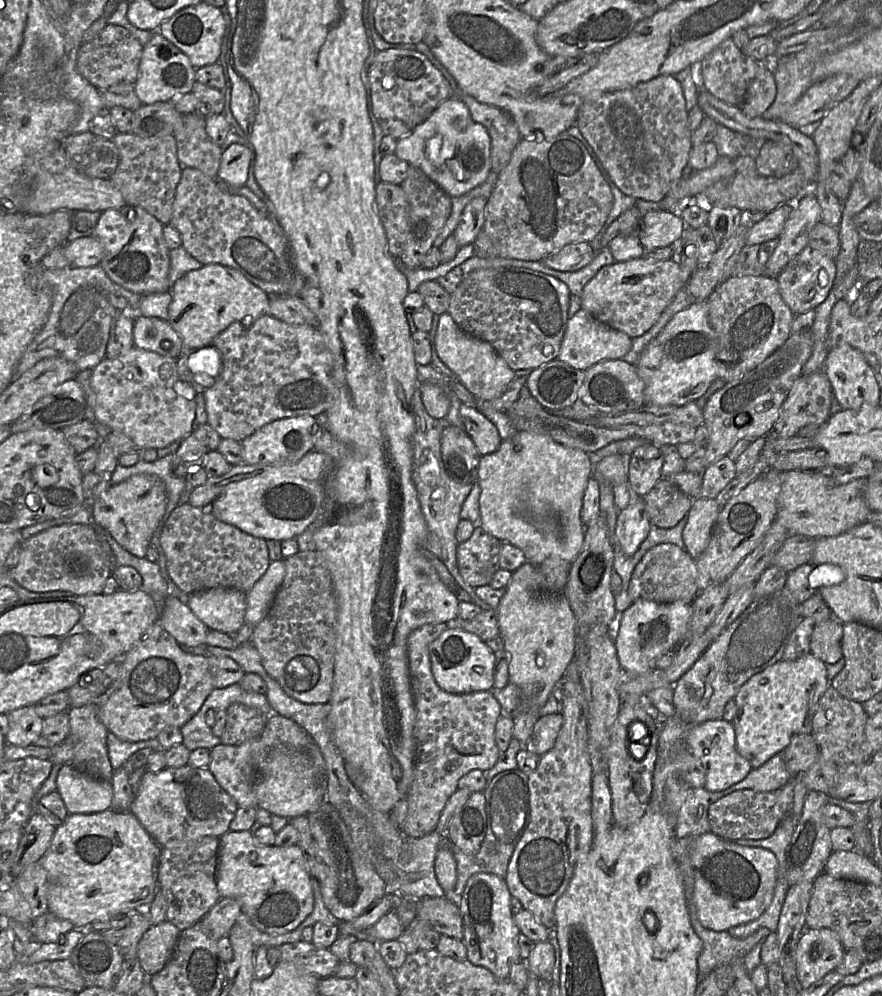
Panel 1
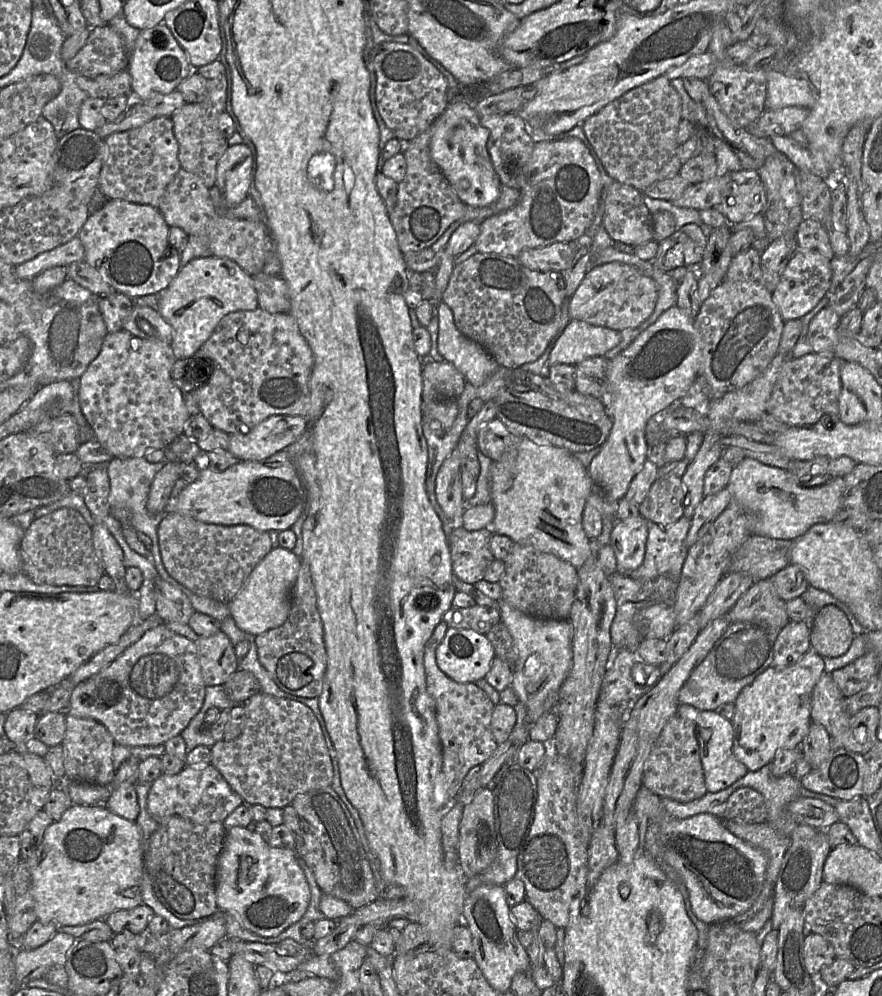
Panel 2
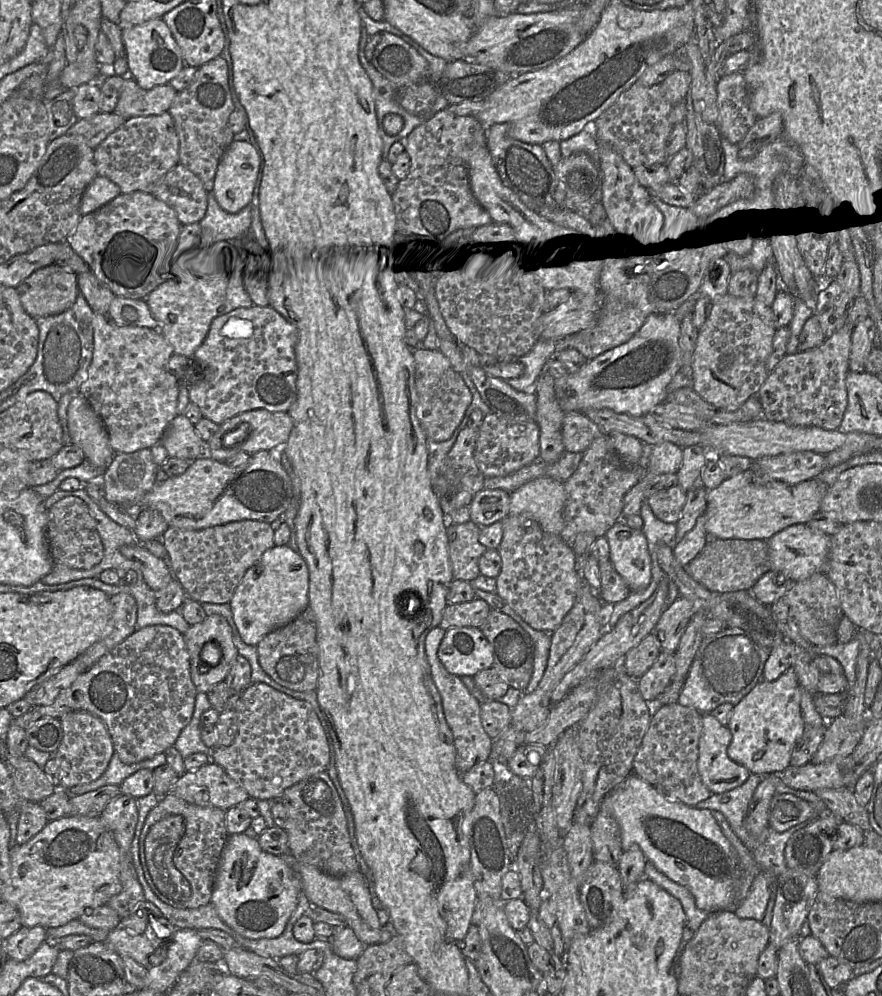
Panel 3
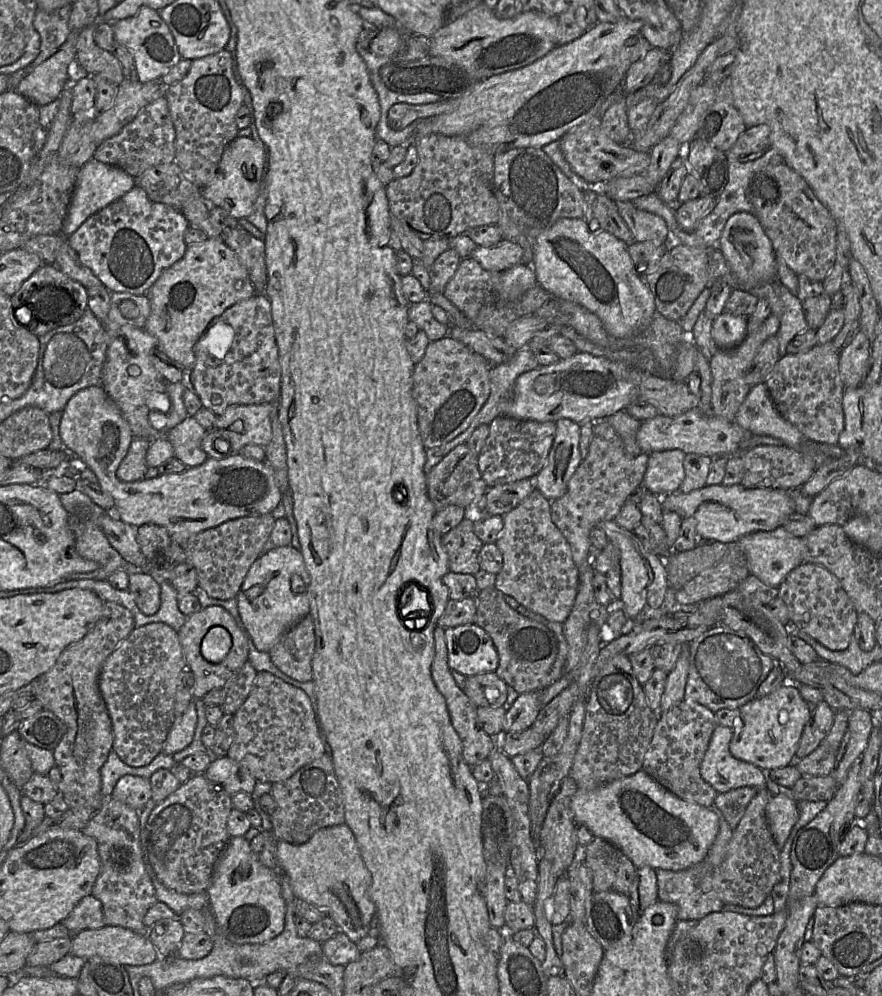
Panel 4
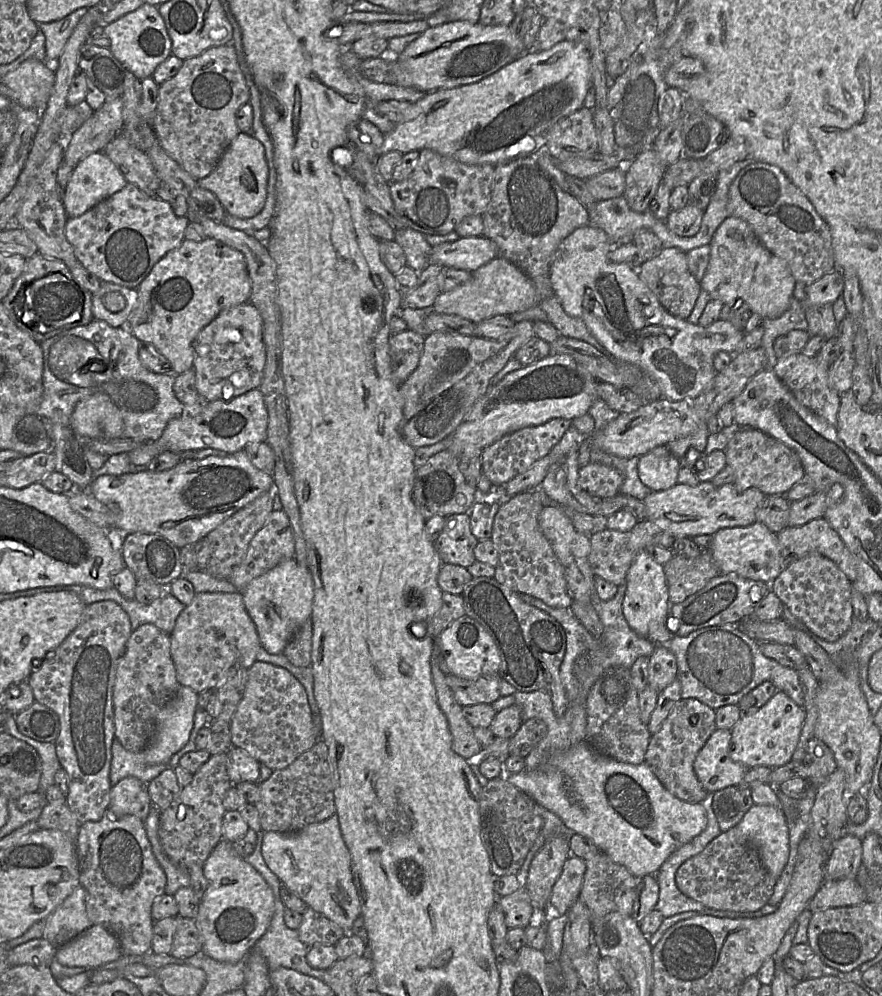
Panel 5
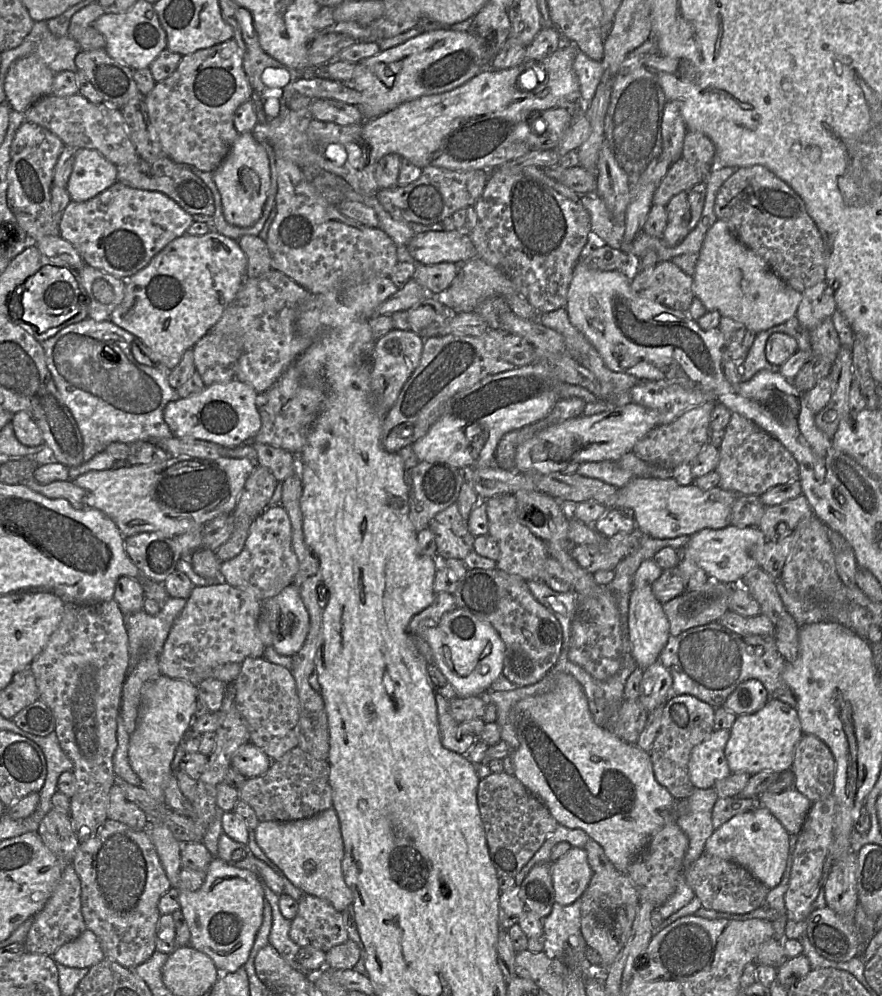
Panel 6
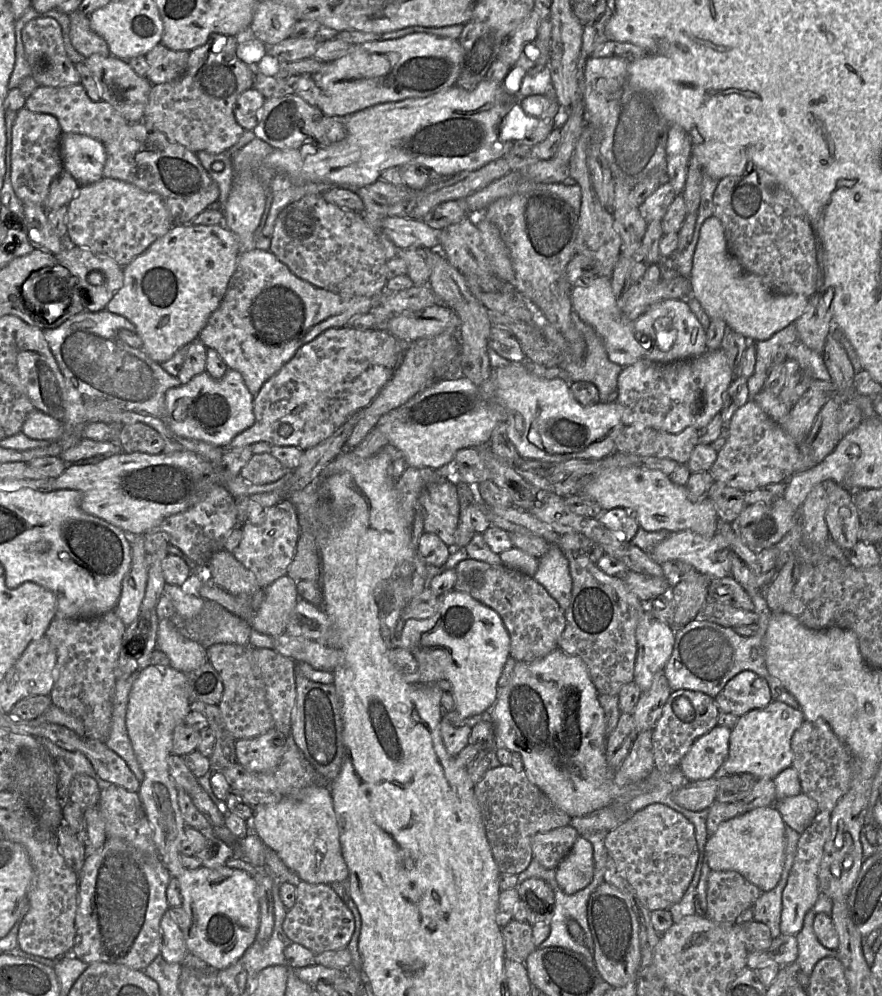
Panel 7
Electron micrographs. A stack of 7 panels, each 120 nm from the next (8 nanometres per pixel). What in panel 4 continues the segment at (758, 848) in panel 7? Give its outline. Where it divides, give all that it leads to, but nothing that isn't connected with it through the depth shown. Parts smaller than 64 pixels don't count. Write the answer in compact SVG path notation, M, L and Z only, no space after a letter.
M784 794L774 795L766 806L766 816L770 831L780 850L798 821L797 803Z

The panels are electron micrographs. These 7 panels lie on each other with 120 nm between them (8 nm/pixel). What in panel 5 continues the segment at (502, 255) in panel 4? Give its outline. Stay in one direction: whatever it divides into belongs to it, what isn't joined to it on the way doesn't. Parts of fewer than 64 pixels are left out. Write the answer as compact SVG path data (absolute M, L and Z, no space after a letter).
M477 236L460 237L453 242L435 245L430 258L431 264L472 272L496 257L496 243L484 236Z

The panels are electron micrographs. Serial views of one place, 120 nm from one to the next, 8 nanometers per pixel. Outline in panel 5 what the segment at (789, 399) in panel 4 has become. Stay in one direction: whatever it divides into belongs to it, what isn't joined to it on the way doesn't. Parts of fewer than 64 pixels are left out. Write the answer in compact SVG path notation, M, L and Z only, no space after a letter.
M799 352L777 359L777 363L772 370L801 405L836 427L840 407L840 394L829 386L829 369L820 364L815 357L808 357Z

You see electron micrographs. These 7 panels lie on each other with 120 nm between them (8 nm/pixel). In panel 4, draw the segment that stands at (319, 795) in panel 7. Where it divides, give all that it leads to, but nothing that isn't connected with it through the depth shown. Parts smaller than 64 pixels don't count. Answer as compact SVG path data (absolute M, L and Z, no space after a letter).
M345 823L319 829L301 845L278 841L276 859L297 899L324 910L351 941L357 943L368 935L376 912L369 893L370 875L355 837Z

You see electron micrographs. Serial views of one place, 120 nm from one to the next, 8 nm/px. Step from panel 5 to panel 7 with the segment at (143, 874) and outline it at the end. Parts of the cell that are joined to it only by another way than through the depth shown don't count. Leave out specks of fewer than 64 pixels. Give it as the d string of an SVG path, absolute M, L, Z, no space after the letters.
M107 838L104 845L85 858L78 874L78 909L75 918L76 936L72 951L87 964L111 963L143 971L161 954L160 921L169 905L166 890L171 880L159 855L144 855L120 838Z

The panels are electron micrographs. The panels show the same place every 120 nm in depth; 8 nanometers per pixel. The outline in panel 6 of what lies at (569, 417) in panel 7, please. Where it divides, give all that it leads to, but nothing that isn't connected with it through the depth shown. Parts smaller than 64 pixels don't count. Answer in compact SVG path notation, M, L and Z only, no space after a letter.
M636 403L623 406L608 406L608 409L591 416L579 415L562 423L548 426L532 438L523 442L517 449L516 469L518 472L549 474L562 472L568 465L589 461L618 461L624 454L632 452L634 445L652 428L658 425L658 412Z

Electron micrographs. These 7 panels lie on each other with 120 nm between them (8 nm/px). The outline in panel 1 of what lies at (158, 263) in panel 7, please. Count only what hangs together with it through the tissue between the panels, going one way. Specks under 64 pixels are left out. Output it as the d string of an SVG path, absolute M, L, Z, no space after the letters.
M221 264L202 265L197 270L187 272L175 281L170 292L172 301L168 307L168 322L183 342L183 353L210 346L214 338L235 321L254 321L268 313L269 295L237 270Z

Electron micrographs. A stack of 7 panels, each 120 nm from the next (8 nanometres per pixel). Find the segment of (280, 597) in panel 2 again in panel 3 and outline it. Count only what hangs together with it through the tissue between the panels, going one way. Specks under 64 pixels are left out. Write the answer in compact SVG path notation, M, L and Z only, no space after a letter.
M288 545L273 546L247 570L229 604L241 638L256 647L266 635L291 623L308 607L309 571L305 560Z

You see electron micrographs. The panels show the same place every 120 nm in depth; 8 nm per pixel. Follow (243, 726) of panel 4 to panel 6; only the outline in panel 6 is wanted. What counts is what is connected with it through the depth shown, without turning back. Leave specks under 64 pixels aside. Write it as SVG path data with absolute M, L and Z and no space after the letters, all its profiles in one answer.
M264 657L246 658L233 685L235 705L246 721L250 743L265 752L271 760L280 759L298 746L299 699L295 680L289 669Z

